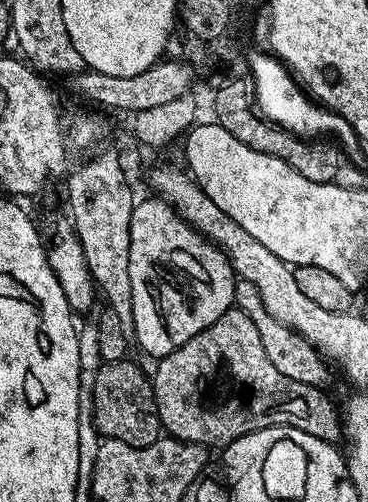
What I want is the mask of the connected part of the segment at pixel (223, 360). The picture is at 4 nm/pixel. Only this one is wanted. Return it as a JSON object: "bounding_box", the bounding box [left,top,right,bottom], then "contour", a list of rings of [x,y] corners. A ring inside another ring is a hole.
{"bounding_box":[152,309,343,449],"contour":[[[237,309],[225,311],[216,321],[212,321],[212,325],[208,325],[208,329],[204,329],[200,333],[196,333],[196,337],[192,337],[184,345],[180,345],[180,349],[176,349],[172,353],[161,356],[157,360],[158,368],[155,369],[154,375],[152,371],[152,386],[154,388],[154,400],[156,401],[156,409],[158,416],[162,422],[162,430],[167,436],[179,439],[185,443],[198,443],[201,447],[207,449],[221,449],[229,445],[232,441],[236,441],[240,437],[244,437],[253,431],[260,429],[268,429],[269,427],[291,427],[292,429],[300,429],[304,433],[312,433],[312,437],[320,437],[324,441],[337,444],[343,438],[342,416],[339,408],[334,407],[334,403],[325,395],[322,387],[313,387],[307,383],[300,381],[292,381],[292,377],[284,377],[284,373],[279,373],[272,365],[272,361],[268,361],[268,353],[264,353],[264,345],[260,342],[260,329],[256,329],[256,325],[252,325],[252,317],[248,317],[248,313]]]}

